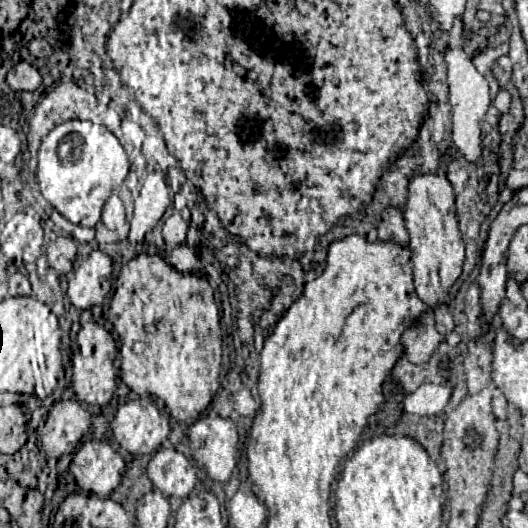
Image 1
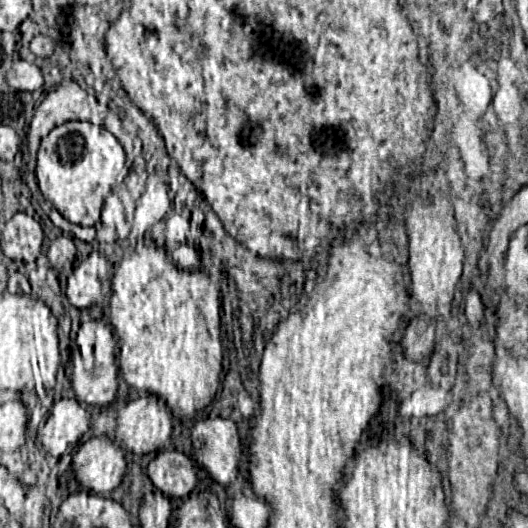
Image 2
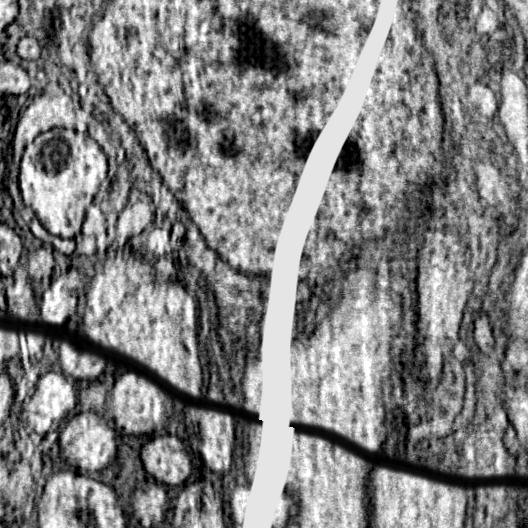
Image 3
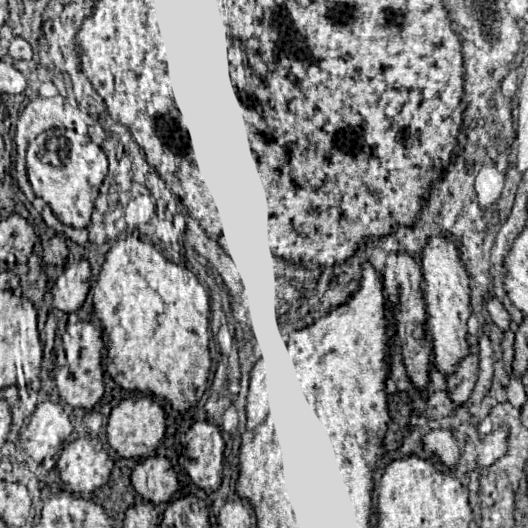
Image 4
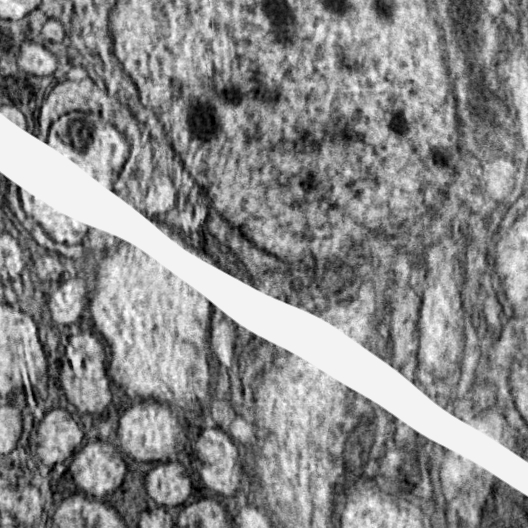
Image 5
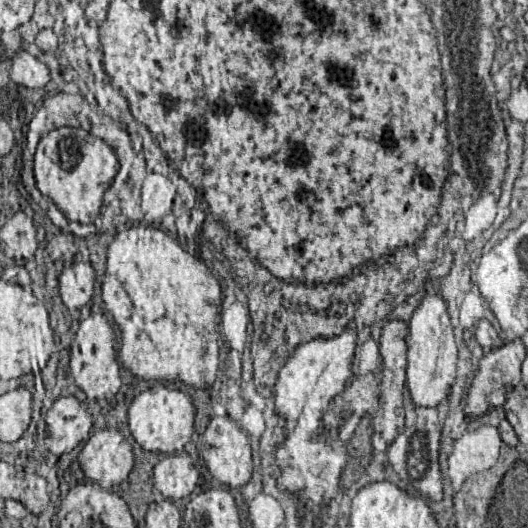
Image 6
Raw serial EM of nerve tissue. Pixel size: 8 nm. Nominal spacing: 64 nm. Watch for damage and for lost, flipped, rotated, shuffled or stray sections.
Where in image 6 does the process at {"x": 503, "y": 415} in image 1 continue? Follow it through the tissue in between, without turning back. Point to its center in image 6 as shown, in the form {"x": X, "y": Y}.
{"x": 507, "y": 433}

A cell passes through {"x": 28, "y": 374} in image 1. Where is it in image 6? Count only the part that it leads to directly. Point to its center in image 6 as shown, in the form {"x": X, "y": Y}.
{"x": 10, "y": 327}

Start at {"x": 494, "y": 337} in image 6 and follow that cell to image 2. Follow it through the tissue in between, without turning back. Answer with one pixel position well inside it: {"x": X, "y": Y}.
{"x": 475, "y": 310}

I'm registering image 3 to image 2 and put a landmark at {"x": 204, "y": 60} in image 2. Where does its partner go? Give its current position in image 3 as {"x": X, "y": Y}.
{"x": 183, "y": 64}

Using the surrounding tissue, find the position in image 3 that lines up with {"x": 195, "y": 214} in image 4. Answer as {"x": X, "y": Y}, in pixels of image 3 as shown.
{"x": 197, "y": 221}

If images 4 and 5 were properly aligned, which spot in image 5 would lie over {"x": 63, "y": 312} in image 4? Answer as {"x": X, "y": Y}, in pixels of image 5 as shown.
{"x": 64, "y": 325}

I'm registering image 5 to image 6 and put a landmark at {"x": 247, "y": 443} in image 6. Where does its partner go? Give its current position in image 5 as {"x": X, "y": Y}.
{"x": 239, "y": 454}

